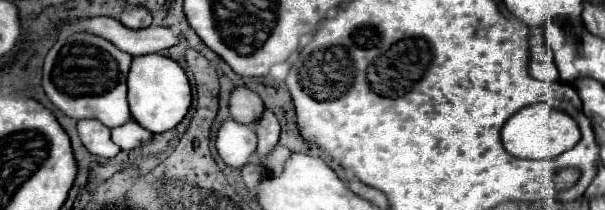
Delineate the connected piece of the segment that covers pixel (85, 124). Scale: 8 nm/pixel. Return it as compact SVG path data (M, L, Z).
M94 119L78 121L78 135L82 145L98 157L114 157L118 155L120 147L110 139L110 129Z

